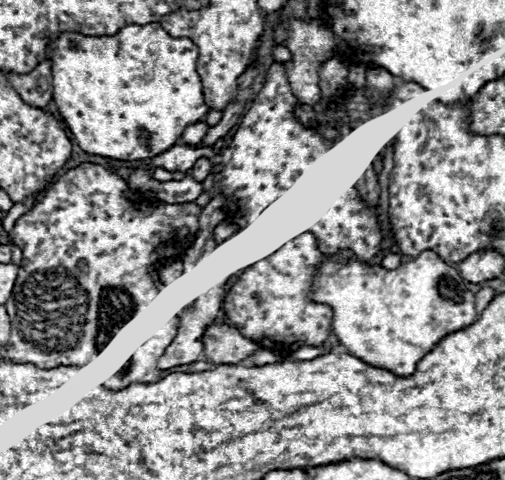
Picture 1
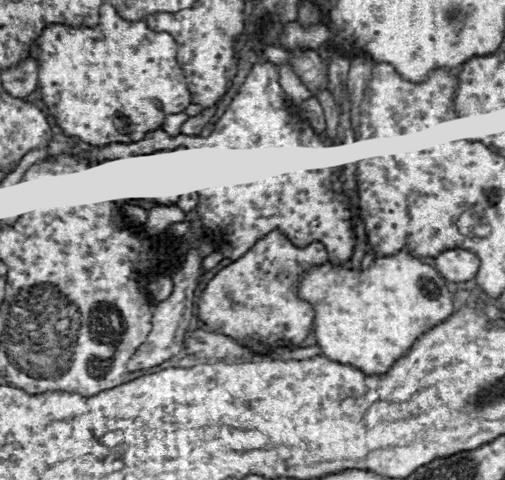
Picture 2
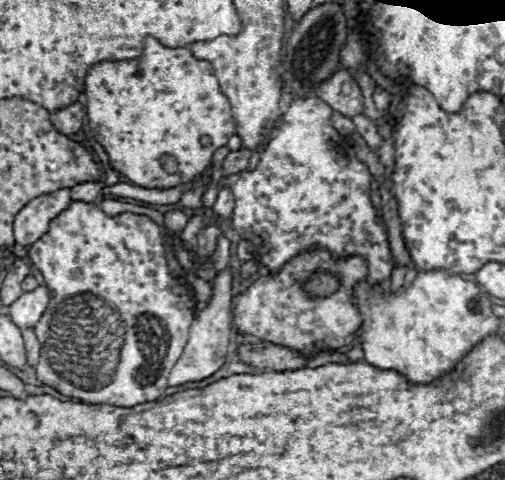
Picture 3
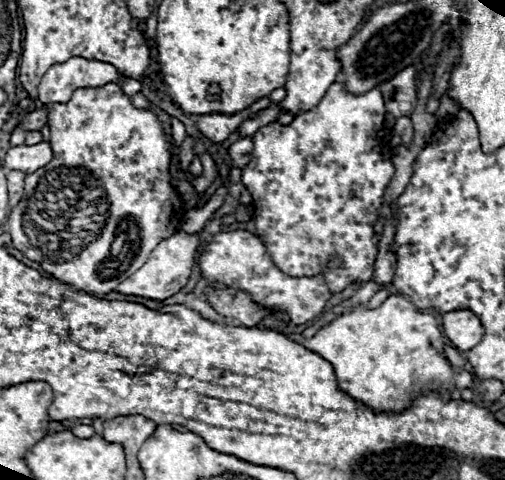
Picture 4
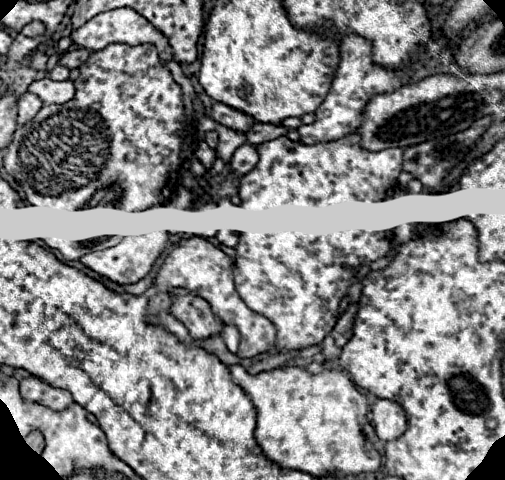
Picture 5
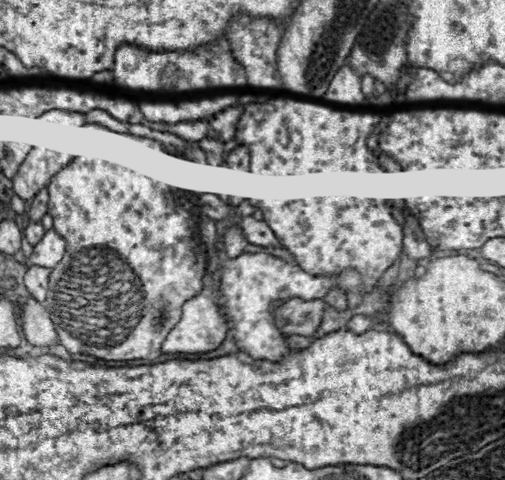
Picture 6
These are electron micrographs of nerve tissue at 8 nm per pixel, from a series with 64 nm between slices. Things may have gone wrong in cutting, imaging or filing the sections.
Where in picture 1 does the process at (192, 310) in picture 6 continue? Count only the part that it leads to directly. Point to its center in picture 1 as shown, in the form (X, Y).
(187, 347)

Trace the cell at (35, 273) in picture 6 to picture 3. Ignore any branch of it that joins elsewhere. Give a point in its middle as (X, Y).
(33, 346)

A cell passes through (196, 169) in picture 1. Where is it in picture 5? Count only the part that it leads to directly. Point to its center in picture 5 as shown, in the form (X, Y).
(246, 158)

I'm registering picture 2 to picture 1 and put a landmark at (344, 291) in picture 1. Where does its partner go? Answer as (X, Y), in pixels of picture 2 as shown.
(318, 289)

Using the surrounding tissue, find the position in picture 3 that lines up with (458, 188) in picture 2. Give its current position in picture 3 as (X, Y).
(500, 202)

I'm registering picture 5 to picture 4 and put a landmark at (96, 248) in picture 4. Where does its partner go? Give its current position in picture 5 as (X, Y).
(78, 191)

